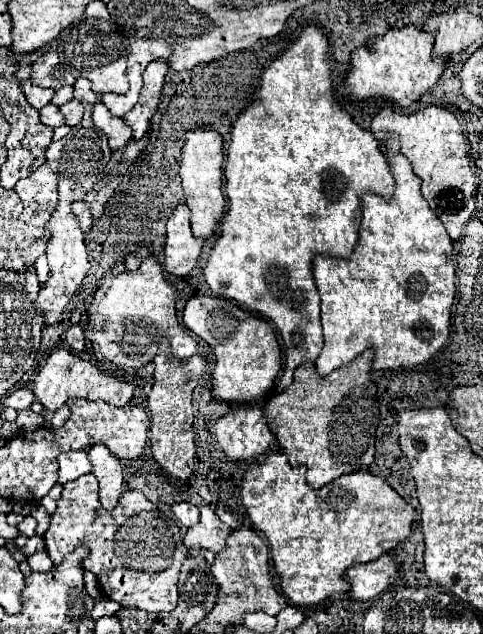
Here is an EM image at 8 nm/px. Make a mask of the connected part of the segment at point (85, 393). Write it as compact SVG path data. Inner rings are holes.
M54 347L50 353L46 365L42 371L36 375L32 383L32 391L36 399L48 409L48 411L58 411L70 397L84 397L90 401L102 399L110 405L128 405L134 399L134 385L128 381L122 381L120 377L114 377L112 373L104 373L90 361L84 361L78 357L70 347Z

